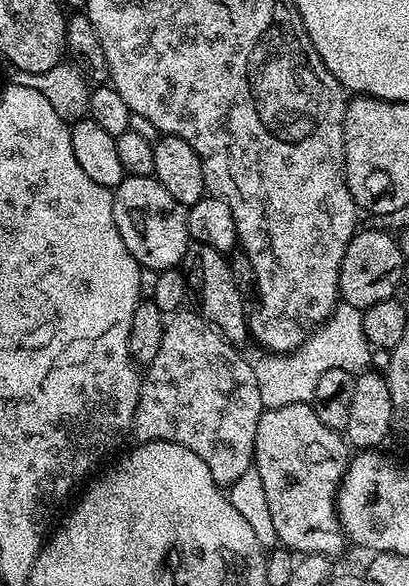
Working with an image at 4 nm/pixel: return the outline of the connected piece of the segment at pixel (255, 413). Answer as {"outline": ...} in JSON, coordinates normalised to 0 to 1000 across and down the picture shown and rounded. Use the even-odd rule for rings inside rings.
{"outline":[[[443,527],[433,531],[406,549],[399,582],[389,587],[389,602],[379,602],[379,609],[359,621],[359,631],[352,635],[345,648],[345,669],[340,671],[340,684],[330,698],[330,712],[325,713],[323,741],[328,744],[337,742],[333,747],[347,756],[377,756],[381,749],[396,749],[411,756],[435,756],[450,763],[462,763],[467,773],[477,773],[487,780],[487,787],[496,787],[496,794],[506,794],[506,800],[516,807],[516,814],[531,823],[533,831],[557,834],[567,824],[584,821],[584,814],[594,814],[594,807],[604,807],[619,797],[623,725],[633,722],[633,712],[643,700],[633,684],[633,655],[623,650],[616,618],[606,611],[599,614],[589,608],[592,601],[572,592],[567,585],[557,585],[479,529],[457,529]]]}

